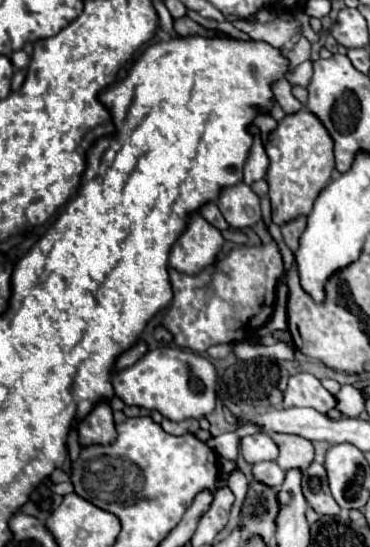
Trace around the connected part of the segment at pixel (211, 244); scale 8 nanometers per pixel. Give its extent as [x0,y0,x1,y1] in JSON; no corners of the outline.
[168,212,224,274]

